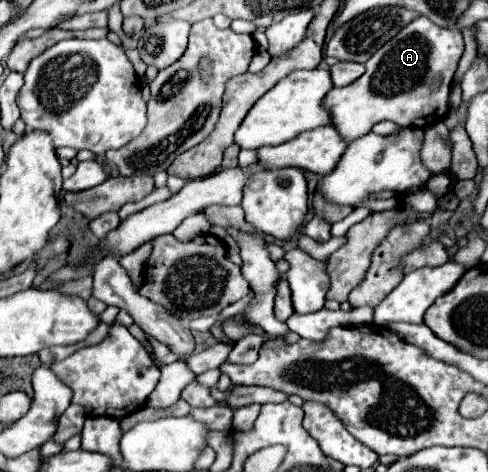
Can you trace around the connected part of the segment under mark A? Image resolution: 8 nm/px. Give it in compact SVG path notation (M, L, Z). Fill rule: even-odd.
M428 17L414 19L396 37L366 61L366 73L354 83L332 89L326 95L324 105L332 111L332 125L346 139L366 135L372 125L388 119L400 127L426 127L448 113L448 95L458 61L464 53L462 33L458 29L444 29L432 23ZM436 77L442 77L438 89L432 89Z

